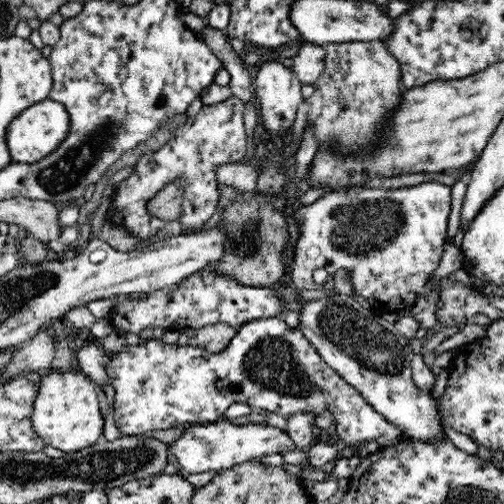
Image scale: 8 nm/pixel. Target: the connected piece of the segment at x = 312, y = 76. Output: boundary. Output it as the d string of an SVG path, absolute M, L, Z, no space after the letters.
M314 43L300 46L298 53L293 58L291 69L303 85L312 85L320 78L325 68L325 47Z

